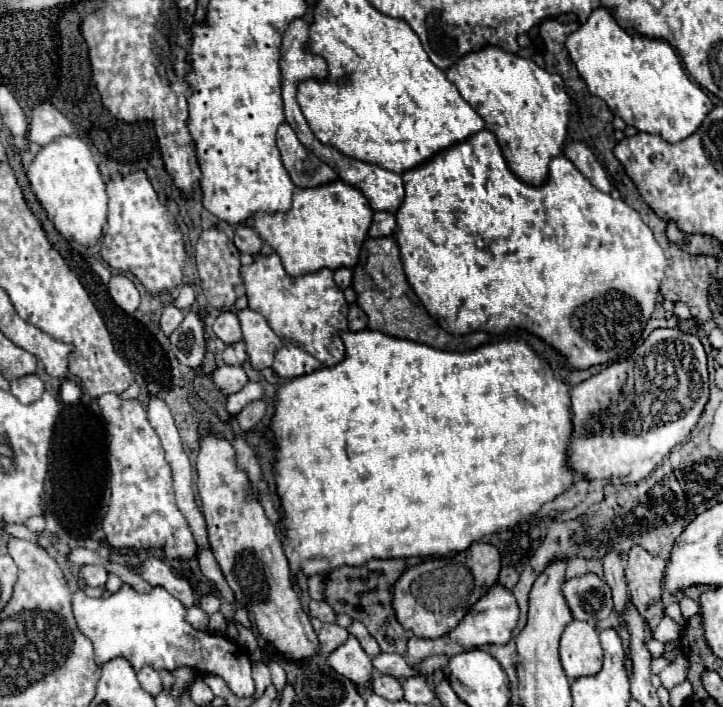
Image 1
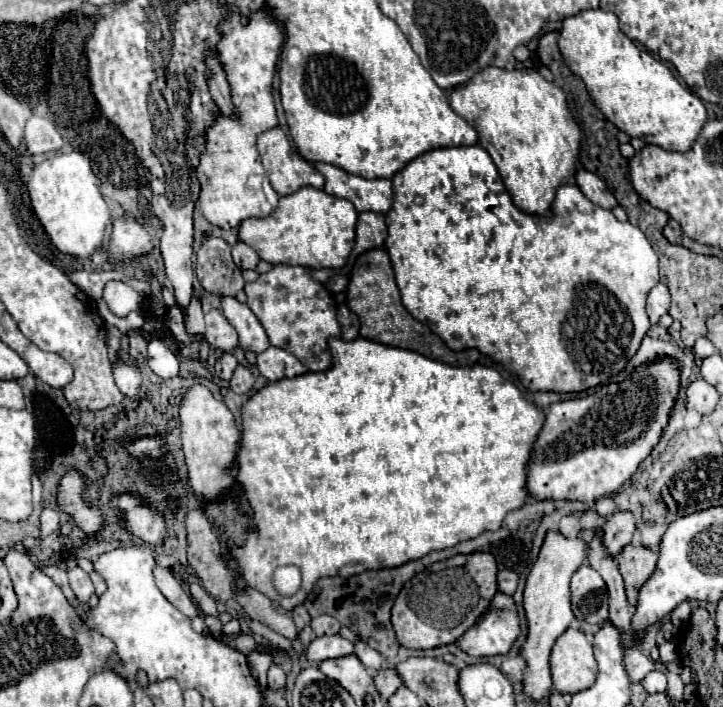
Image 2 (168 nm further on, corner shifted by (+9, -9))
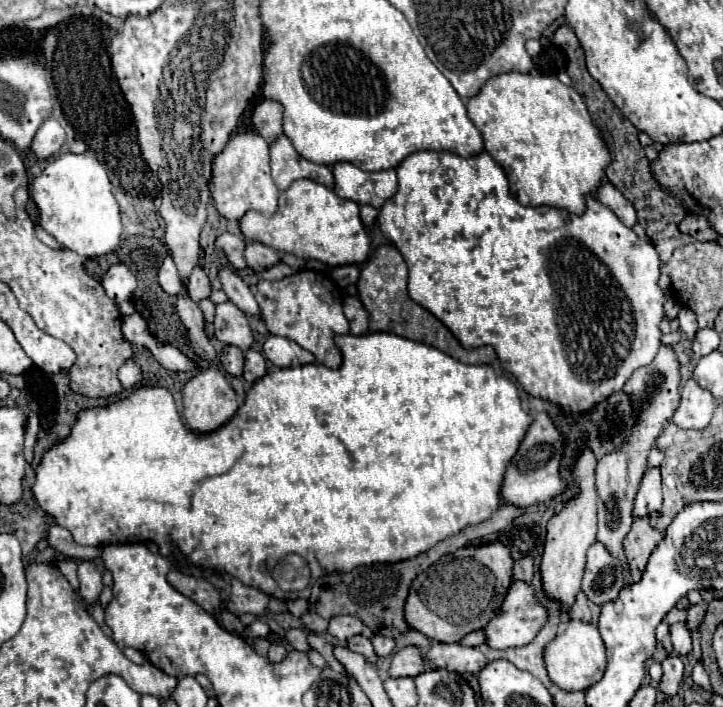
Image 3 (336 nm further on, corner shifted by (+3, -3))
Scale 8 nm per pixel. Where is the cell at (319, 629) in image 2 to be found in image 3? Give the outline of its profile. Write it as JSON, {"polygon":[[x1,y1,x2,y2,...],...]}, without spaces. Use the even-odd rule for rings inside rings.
{"polygon":[[338,615,330,619,328,633,334,635,340,643,346,643,350,637,358,635,364,629,364,623,352,615]]}

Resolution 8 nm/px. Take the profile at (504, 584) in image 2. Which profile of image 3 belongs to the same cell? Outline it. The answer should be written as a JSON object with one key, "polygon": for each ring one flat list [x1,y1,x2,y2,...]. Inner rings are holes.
{"polygon":[[522,557,514,563,514,579,530,583,534,575,534,561,530,557]]}

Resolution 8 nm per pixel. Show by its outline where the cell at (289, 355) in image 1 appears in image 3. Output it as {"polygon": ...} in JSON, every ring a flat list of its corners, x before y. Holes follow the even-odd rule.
{"polygon":[[268,335,268,339,264,341,264,357,276,367,300,367,316,361,310,351,278,335]]}

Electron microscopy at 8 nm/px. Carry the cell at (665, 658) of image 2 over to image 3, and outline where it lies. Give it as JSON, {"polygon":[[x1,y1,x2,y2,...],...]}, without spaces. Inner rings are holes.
{"polygon":[[686,621,674,623,670,627,670,635,672,635,672,647,678,655,688,655,692,651,692,635]]}

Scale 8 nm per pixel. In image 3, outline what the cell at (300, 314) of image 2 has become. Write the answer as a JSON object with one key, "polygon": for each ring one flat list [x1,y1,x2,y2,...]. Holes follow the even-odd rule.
{"polygon":[[304,269,280,281,262,279,258,283,256,301,260,305,262,321,272,335,296,339,300,347,308,347,308,351,312,351,316,359,330,369,338,369,342,365,342,353,334,343,334,335,344,335,350,327,342,313,340,291,326,273]]}

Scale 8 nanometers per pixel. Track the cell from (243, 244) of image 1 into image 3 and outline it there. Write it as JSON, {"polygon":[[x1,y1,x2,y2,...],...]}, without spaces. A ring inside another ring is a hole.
{"polygon":[[248,241,244,255,246,255,248,267,252,271,256,271,256,273,266,271,268,267,280,263,280,259,282,259,282,253,280,251,276,251,272,247,266,247,266,245,258,243,258,241]]}

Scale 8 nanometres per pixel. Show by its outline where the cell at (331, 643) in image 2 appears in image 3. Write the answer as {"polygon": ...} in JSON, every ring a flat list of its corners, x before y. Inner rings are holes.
{"polygon":[[356,635,356,637,352,637,352,639,348,641,348,647,350,647,352,651,360,653,368,663,376,665,378,655,376,655,376,651,374,651,374,647,372,647,372,641,370,641,370,639,366,639,366,637,362,637,362,635]]}

